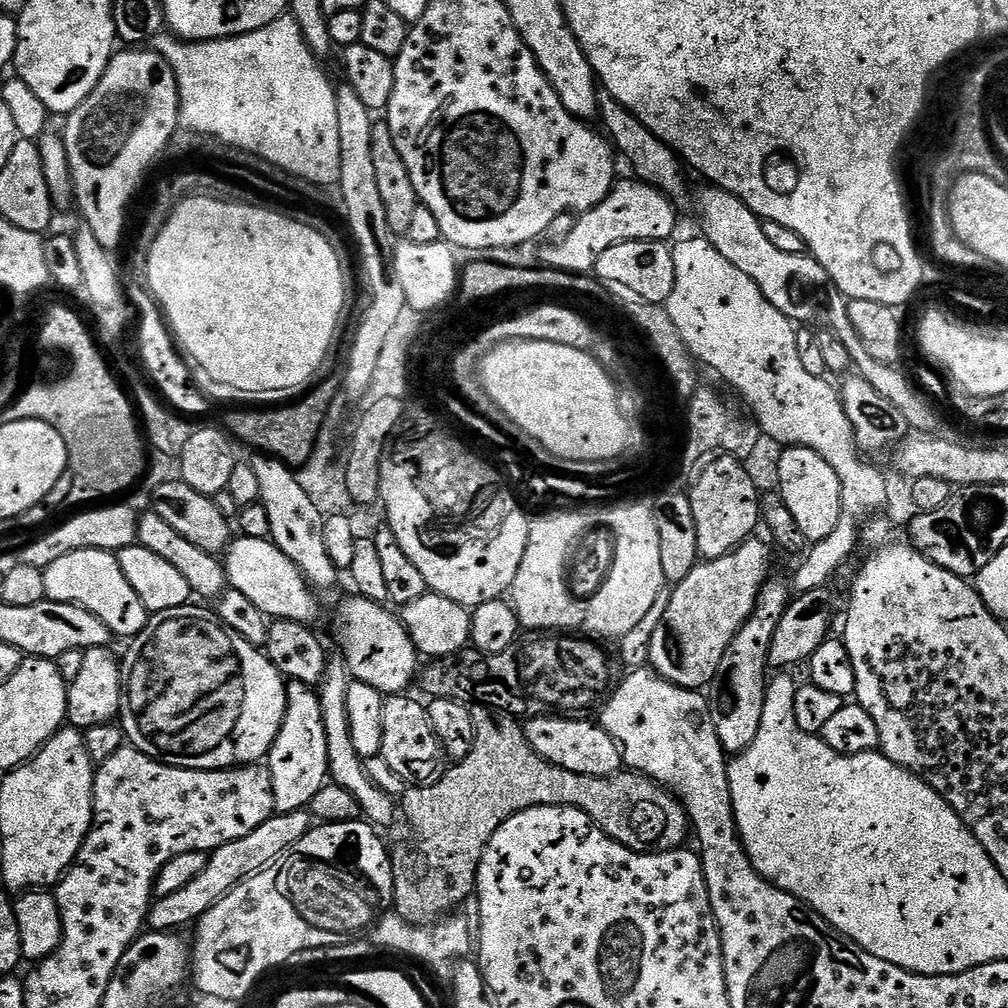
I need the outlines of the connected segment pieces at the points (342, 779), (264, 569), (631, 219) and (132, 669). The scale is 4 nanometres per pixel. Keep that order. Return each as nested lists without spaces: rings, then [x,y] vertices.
[[[332,662],[328,665],[328,673],[323,684],[319,685],[318,695],[322,706],[322,722],[326,726],[326,746],[328,747],[328,771],[331,779],[342,786],[356,799],[357,809],[363,819],[368,822],[376,820],[392,820],[398,816],[398,804],[391,800],[374,781],[368,777],[364,769],[365,761],[357,756],[354,742],[350,742],[350,724],[346,718],[346,690],[350,683],[350,673],[343,663]]]
[[[240,536],[229,543],[222,559],[230,587],[246,594],[246,598],[250,598],[250,602],[254,602],[254,606],[258,606],[258,610],[262,610],[272,620],[293,620],[299,624],[308,624],[319,614],[320,604],[316,601],[318,596],[312,585],[271,539]]]
[[[635,178],[617,179],[612,186],[612,193],[605,200],[598,202],[598,206],[594,206],[588,212],[579,213],[574,230],[571,230],[564,240],[544,244],[539,263],[550,268],[558,268],[561,272],[588,274],[595,269],[599,256],[618,242],[671,241],[677,235],[676,208],[677,205],[659,188],[644,184]]]
[[[195,603],[183,604],[174,610],[162,610],[149,615],[146,626],[137,636],[131,637],[128,653],[122,656],[120,673],[122,674],[122,698],[120,699],[119,723],[124,729],[127,743],[138,749],[142,754],[146,754],[151,760],[161,760],[164,764],[169,764],[175,768],[193,768],[199,772],[219,772],[230,768],[241,766],[252,766],[263,761],[272,749],[273,742],[276,741],[278,730],[284,721],[286,714],[286,690],[288,685],[280,671],[268,661],[267,655],[261,649],[255,648],[242,634],[230,630],[220,621],[215,611],[208,606],[195,608]]]

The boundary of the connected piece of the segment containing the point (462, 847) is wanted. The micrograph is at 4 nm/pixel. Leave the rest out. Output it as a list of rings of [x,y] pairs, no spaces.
[[[473,703],[471,705],[472,717],[474,718],[474,750],[466,754],[466,758],[455,761],[445,771],[444,775],[434,783],[427,786],[412,786],[407,789],[408,793],[402,800],[402,816],[408,819],[408,824],[412,827],[412,832],[418,839],[424,840],[417,846],[416,852],[412,848],[400,848],[391,853],[392,857],[392,895],[394,897],[394,912],[406,922],[411,924],[435,924],[437,920],[449,915],[453,910],[459,909],[476,891],[476,875],[480,869],[480,859],[494,834],[505,824],[515,812],[525,812],[531,808],[577,808],[582,810],[590,819],[597,824],[602,831],[612,840],[618,841],[622,846],[626,846],[635,852],[670,852],[681,847],[684,839],[690,836],[690,821],[687,812],[680,804],[679,800],[664,787],[663,784],[656,783],[649,776],[643,775],[635,770],[621,770],[612,776],[583,776],[574,774],[562,766],[554,766],[550,761],[544,760],[530,746],[530,742],[524,733],[524,724],[517,717],[511,716],[509,712],[501,712],[498,708],[490,708],[487,704]]]

